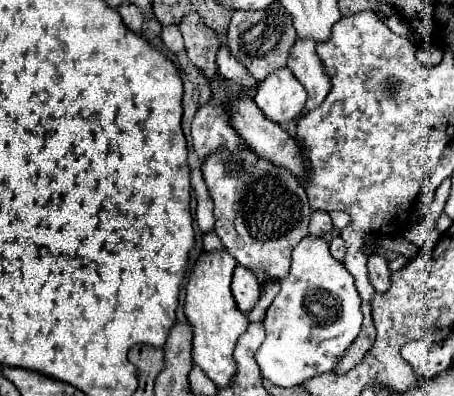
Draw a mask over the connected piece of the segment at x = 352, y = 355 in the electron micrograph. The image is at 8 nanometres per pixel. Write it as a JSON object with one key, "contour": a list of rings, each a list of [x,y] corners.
{"contour":[[[362,304],[362,314],[364,314],[364,324],[362,324],[362,332],[358,334],[356,342],[348,348],[348,354],[344,354],[344,358],[340,360],[340,366],[336,366],[336,374],[346,374],[348,370],[352,370],[352,366],[358,366],[364,356],[370,352],[370,348],[374,346],[374,338],[376,338],[376,330],[372,324],[372,308],[370,304]]]}

